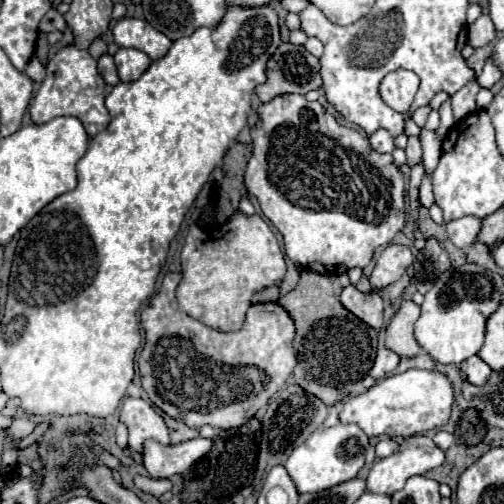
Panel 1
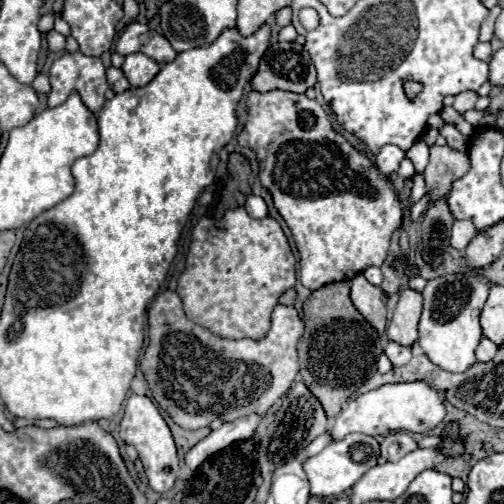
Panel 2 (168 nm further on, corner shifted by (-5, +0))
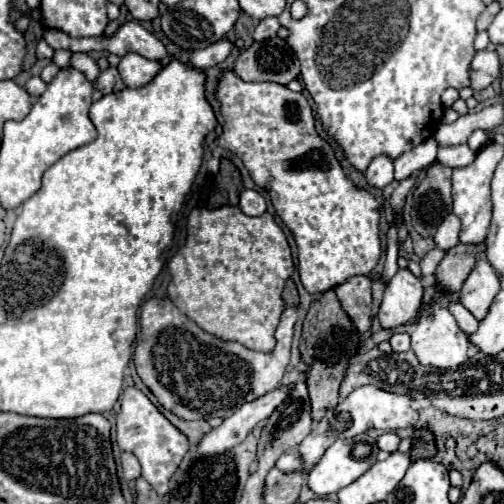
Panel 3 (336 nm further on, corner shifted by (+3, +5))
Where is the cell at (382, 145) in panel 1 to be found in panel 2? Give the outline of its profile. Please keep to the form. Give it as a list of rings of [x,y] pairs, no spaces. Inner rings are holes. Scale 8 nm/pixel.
[[[384,145],[380,149],[380,153],[376,155],[376,167],[386,173],[386,175],[392,175],[398,171],[398,165],[400,161],[404,159],[404,151],[396,145]]]

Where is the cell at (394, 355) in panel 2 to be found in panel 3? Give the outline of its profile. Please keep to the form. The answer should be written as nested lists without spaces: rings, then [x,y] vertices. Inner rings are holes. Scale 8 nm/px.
[[[394,334],[390,340],[394,352],[406,352],[410,348],[410,334]]]

